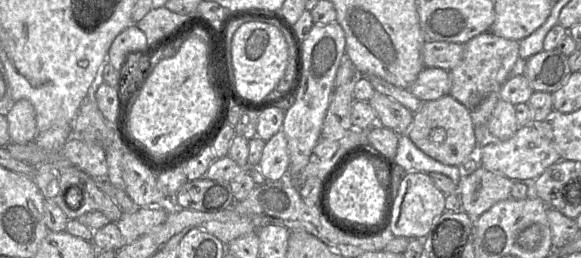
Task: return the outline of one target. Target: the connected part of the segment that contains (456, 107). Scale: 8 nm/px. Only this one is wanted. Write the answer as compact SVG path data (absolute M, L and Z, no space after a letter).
M451 95L425 101L414 113L414 120L407 135L423 153L445 165L460 167L475 155L478 146L471 110Z

